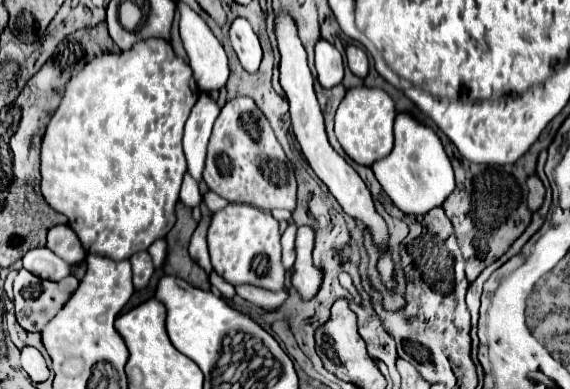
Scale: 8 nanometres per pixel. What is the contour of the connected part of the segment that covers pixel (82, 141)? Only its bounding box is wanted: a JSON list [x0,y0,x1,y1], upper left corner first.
[40,39,198,261]

